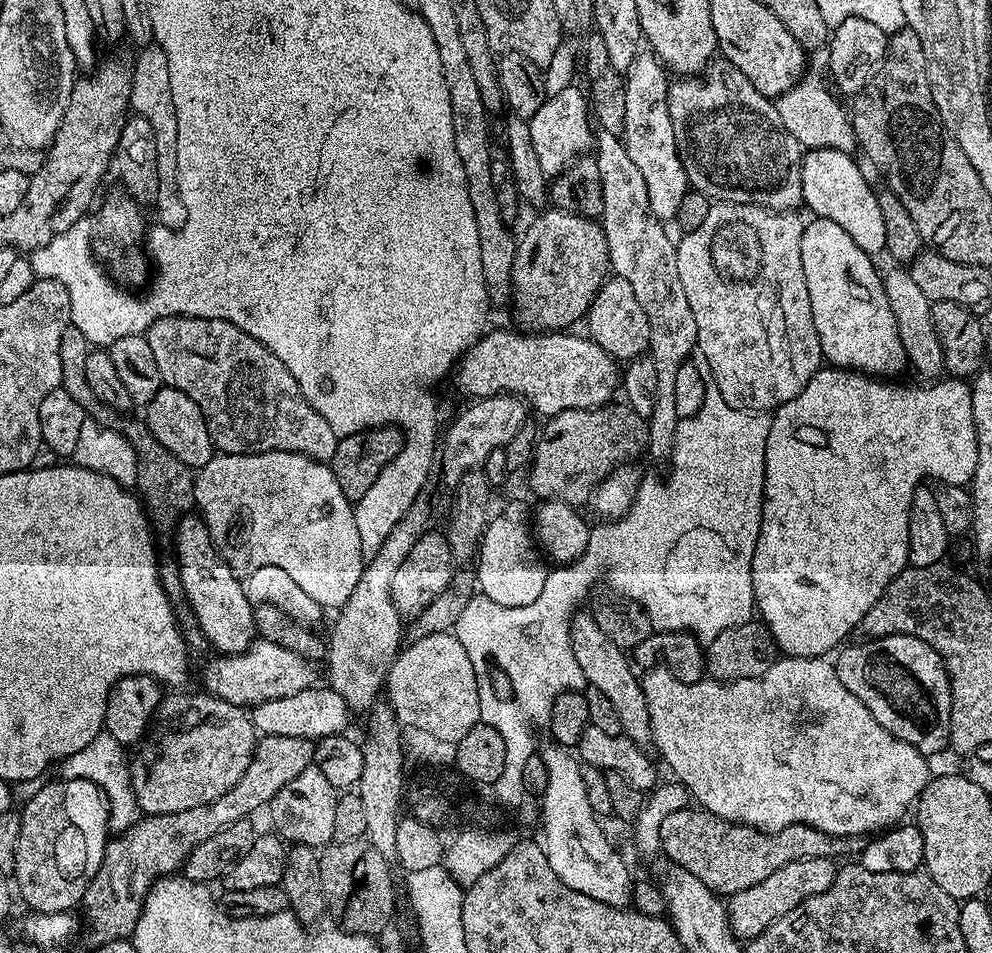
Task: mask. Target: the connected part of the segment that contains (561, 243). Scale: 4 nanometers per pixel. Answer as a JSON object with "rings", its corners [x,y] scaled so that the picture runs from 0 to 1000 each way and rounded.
{"rings":[[[552,218],[545,221],[529,241],[527,248],[523,249],[520,258],[519,273],[516,276],[516,321],[520,323],[520,332],[523,338],[532,343],[528,343],[532,346],[539,346],[542,348],[553,348],[553,347],[568,347],[579,338],[585,337],[592,331],[593,323],[597,319],[598,313],[601,312],[602,305],[612,293],[615,280],[614,280],[614,264],[612,260],[612,252],[610,250],[608,238],[600,231],[584,227],[576,222],[568,222],[559,218]]]}

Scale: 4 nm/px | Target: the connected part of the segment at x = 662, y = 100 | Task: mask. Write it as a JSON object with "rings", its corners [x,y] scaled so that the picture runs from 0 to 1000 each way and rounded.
{"rings":[[[646,52],[641,64],[631,77],[631,128],[627,144],[635,170],[643,174],[647,187],[651,190],[651,204],[655,204],[655,220],[662,231],[680,231],[688,208],[696,199],[692,178],[681,159],[679,128],[675,128],[673,114],[674,77],[661,62],[660,55]]]}

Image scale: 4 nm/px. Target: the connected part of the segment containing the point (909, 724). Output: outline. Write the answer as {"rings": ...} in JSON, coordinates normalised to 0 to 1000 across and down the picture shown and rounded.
{"rings":[[[897,665],[880,672],[871,669],[866,674],[868,676],[848,679],[847,689],[842,689],[843,706],[849,711],[849,720],[881,749],[885,762],[921,783],[931,794],[940,795],[943,789],[955,786],[960,725],[952,692],[929,674],[929,669],[913,665]]]}

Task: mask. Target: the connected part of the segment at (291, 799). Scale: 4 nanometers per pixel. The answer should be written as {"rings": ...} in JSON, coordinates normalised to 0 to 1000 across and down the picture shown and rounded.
{"rings":[[[318,804],[304,808],[296,821],[288,821],[280,829],[280,833],[269,845],[268,852],[274,855],[277,876],[291,887],[307,886],[323,892],[336,885],[337,875],[337,846],[341,829],[333,825],[333,821]]]}

